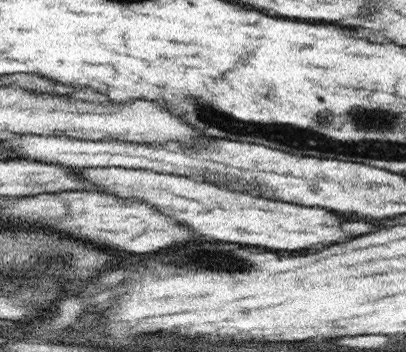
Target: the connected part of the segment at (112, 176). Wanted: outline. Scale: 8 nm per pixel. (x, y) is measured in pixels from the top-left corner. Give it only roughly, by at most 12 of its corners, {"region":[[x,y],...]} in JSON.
{"region":[[84,169],[196,233],[298,251],[354,239],[320,207],[188,176]]}

